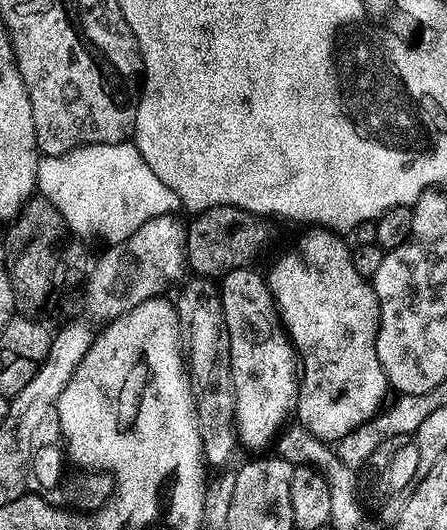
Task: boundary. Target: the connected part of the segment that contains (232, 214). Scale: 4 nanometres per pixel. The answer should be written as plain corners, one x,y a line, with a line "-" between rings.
216,206
197,213
191,220
194,221
186,224
186,262
198,278
221,278
237,268
251,267
266,244
265,223
253,212

